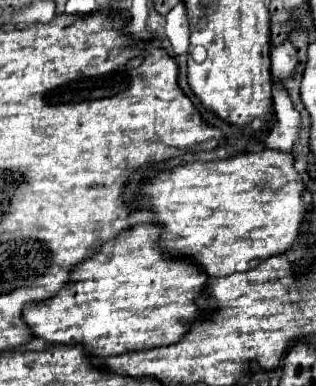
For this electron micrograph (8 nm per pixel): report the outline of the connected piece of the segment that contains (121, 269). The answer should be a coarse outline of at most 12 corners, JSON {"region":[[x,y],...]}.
{"region":[[134,224],[22,320],[92,358],[178,342],[208,276]]}

